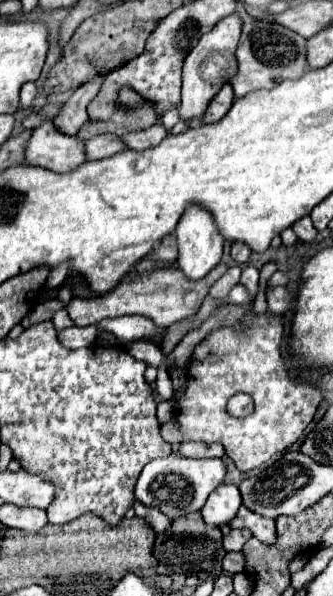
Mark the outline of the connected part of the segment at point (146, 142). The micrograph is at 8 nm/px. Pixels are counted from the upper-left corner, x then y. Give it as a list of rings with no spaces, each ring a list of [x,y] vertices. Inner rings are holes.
[[[158,120],[154,126],[142,130],[142,132],[134,132],[134,134],[122,136],[122,140],[126,142],[126,146],[128,146],[130,150],[138,150],[138,152],[160,144],[164,138],[166,138],[166,128],[164,128],[164,124],[162,124],[160,120]]]

